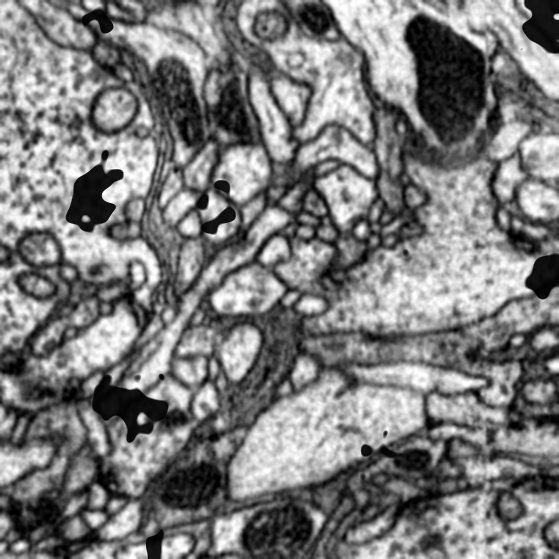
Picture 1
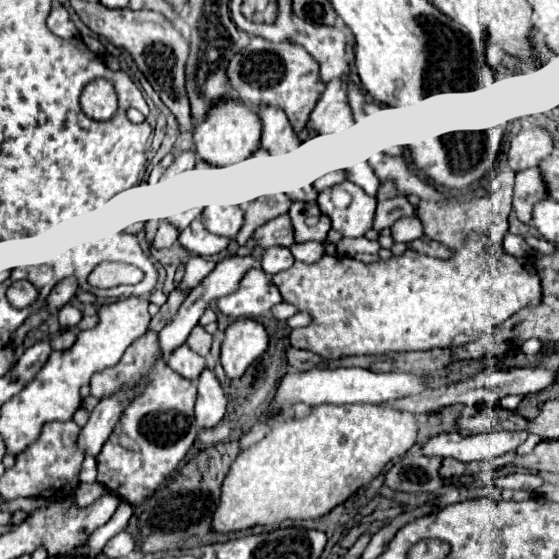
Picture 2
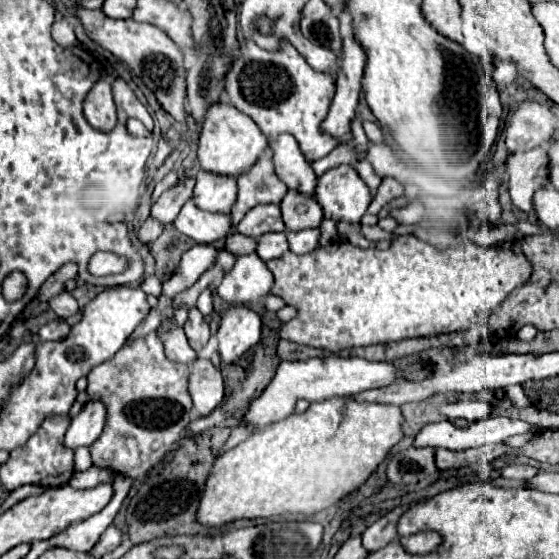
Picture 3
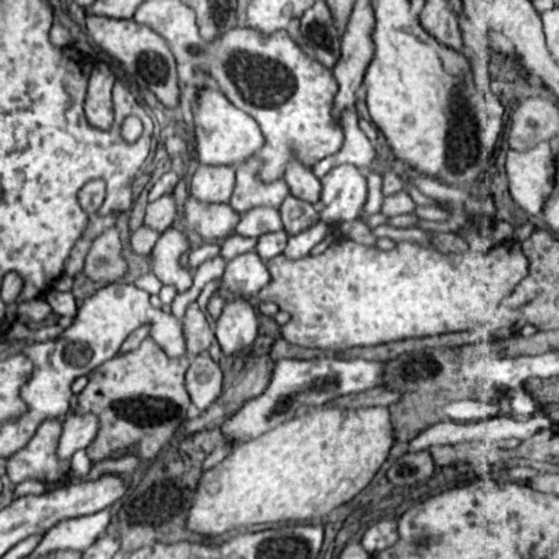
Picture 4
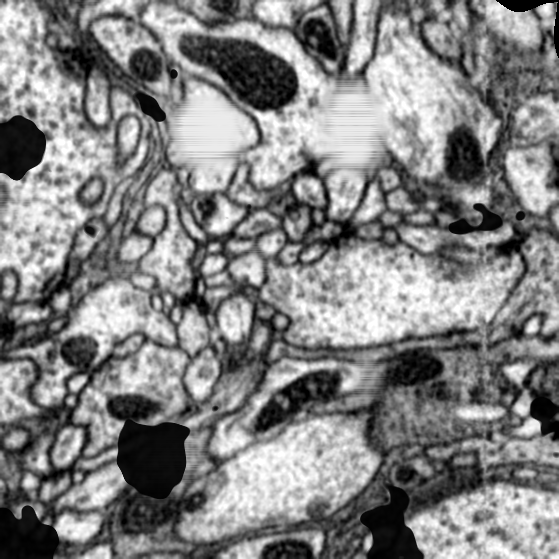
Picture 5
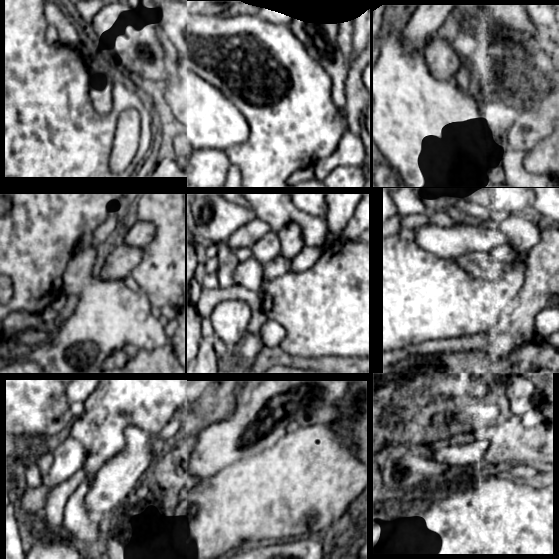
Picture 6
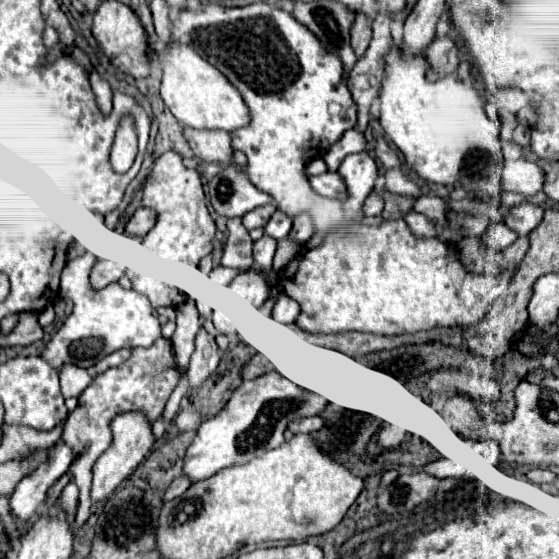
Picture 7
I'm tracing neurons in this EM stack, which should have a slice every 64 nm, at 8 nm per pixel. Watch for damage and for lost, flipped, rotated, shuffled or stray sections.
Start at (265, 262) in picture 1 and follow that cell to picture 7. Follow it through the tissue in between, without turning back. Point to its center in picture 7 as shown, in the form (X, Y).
(280, 225)

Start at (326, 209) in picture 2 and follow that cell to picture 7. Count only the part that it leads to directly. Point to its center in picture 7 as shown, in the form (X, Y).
(359, 170)

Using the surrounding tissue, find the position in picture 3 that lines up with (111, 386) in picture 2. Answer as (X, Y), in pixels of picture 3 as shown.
(108, 378)

